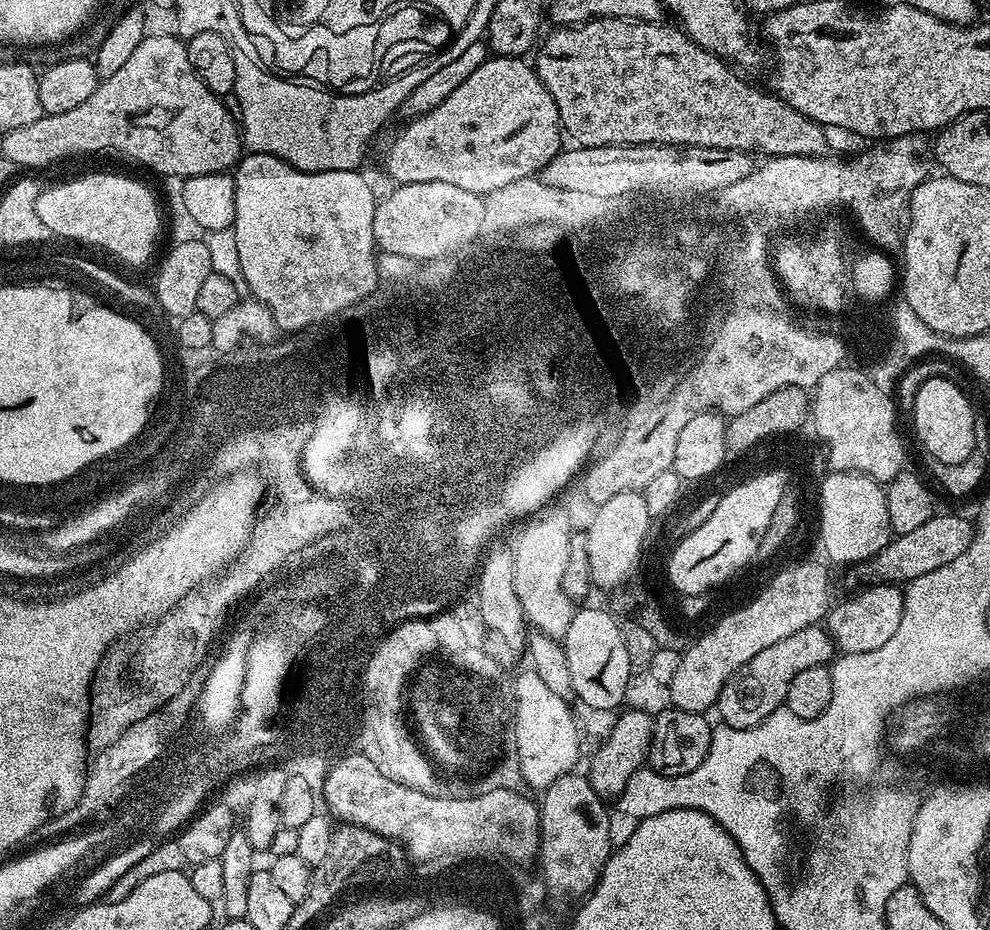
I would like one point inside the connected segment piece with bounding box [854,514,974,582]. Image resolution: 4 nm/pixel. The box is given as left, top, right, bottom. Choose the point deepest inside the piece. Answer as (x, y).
(940, 539)

